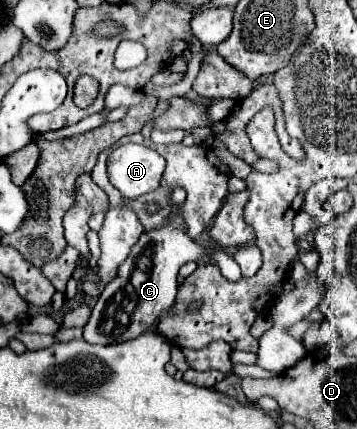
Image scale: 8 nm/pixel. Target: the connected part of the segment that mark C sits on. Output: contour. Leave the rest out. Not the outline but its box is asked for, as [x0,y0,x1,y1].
[83,187,241,345]

